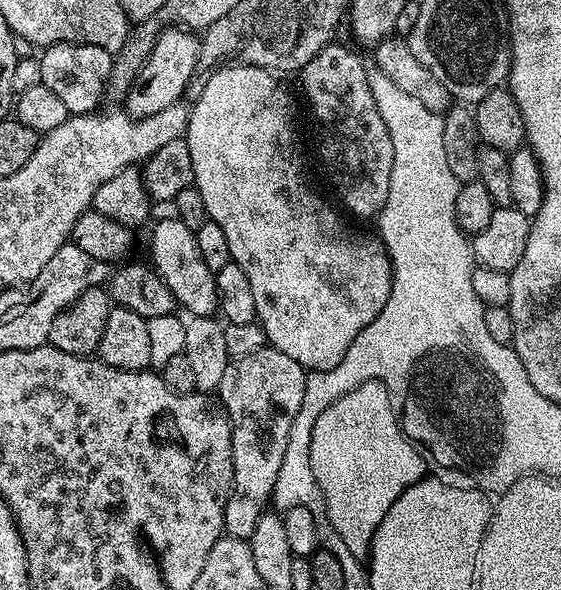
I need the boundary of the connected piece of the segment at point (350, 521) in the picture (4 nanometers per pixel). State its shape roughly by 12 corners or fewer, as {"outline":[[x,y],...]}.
{"outline":[[381,382],[315,420],[307,453],[331,528],[365,560],[421,473]]}

